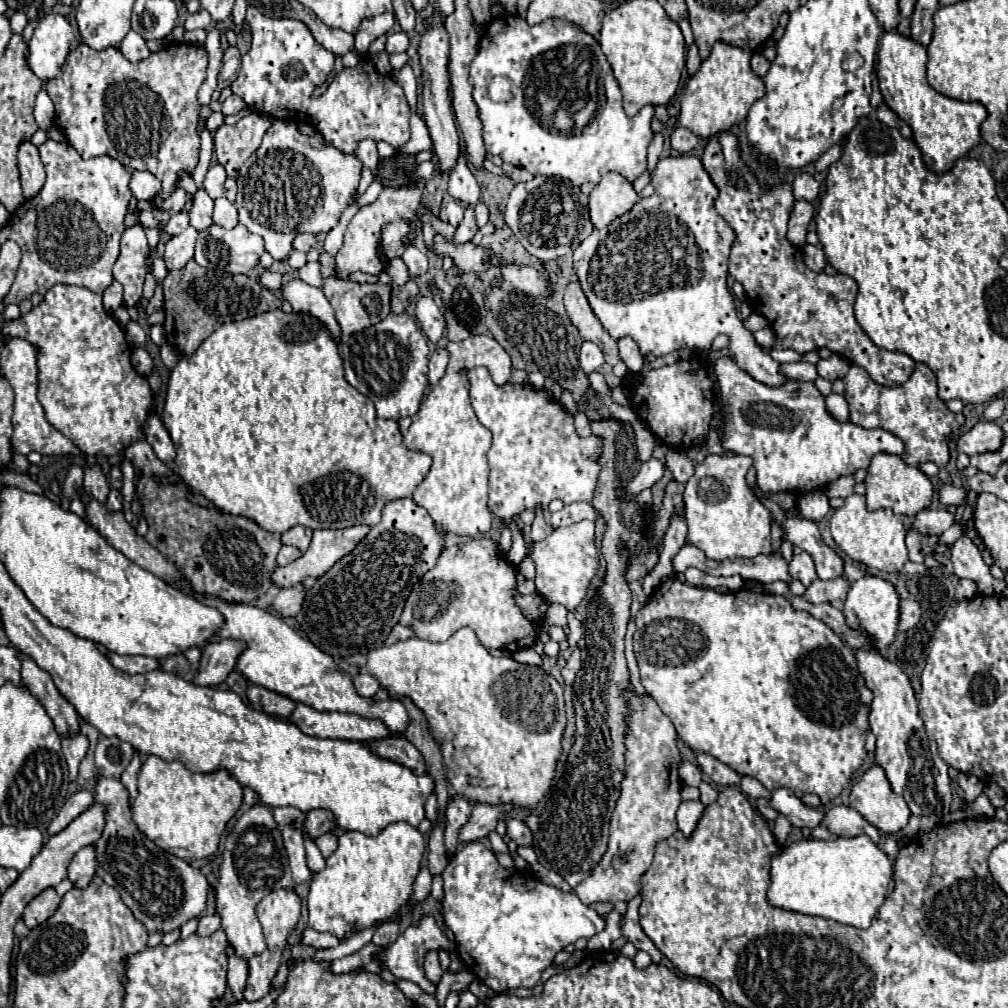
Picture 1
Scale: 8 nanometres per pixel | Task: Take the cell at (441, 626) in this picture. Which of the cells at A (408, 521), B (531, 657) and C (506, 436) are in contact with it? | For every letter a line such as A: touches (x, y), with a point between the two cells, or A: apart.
A: touches (416, 583)
B: touches (521, 648)
C: touches (500, 551)

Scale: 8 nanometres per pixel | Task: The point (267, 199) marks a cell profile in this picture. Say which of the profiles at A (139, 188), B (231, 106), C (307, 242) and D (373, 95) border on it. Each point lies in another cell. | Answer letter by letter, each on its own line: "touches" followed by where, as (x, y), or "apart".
A: apart
B: apart
C: touches (303, 232)
D: touches (332, 145)

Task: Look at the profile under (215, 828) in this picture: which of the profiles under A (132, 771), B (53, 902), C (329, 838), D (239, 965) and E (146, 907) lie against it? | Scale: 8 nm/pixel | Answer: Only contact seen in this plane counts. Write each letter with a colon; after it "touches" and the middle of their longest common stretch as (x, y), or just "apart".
A: touches (137, 781)
B: apart
C: apart
D: apart
E: touches (152, 840)

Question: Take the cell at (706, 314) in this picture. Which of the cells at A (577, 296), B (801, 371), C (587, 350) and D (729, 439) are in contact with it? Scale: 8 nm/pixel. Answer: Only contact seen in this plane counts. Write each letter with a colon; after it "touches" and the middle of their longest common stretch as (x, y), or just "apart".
A: touches (594, 311)
B: touches (782, 373)
C: apart
D: touches (752, 376)

